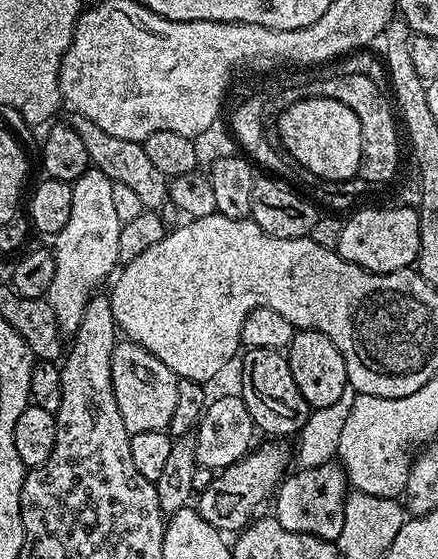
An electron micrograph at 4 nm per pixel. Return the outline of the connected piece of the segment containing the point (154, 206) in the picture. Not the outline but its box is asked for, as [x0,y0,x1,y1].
[67,112,169,212]

